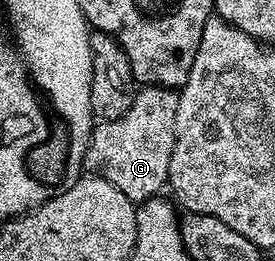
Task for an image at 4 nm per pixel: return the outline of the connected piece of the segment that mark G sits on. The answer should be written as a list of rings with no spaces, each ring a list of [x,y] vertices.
[[[145,86],[131,102],[131,110],[123,118],[102,120],[94,127],[84,167],[94,176],[102,176],[111,186],[123,190],[127,198],[139,205],[158,195],[166,187],[171,166],[171,150],[175,150],[175,110],[179,110],[177,92],[171,88]]]

